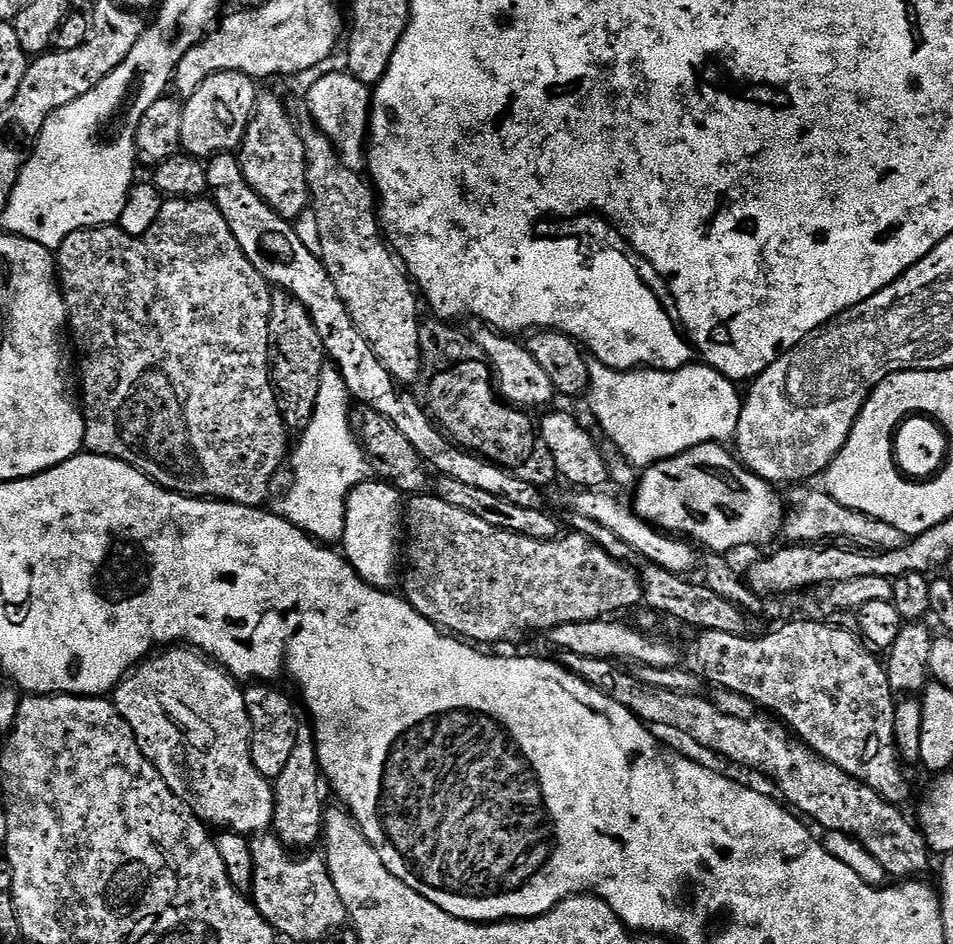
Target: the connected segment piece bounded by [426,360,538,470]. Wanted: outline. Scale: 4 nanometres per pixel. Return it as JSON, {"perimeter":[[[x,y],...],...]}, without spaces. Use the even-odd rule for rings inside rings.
{"perimeter":[[[486,362],[459,363],[448,371],[435,373],[430,379],[426,408],[450,440],[509,470],[520,469],[533,456],[536,444],[538,448],[534,422],[532,424],[525,411],[499,400],[491,367]]]}

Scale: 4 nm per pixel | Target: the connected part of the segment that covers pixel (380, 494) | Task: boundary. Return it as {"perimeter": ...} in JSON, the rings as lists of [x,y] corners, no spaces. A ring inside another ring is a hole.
{"perimeter":[[[376,478],[365,479],[364,483],[352,489],[346,502],[343,555],[367,584],[388,590],[398,580],[397,573],[395,576],[392,571],[396,568],[396,551],[399,548],[401,551],[402,493],[387,482]]]}

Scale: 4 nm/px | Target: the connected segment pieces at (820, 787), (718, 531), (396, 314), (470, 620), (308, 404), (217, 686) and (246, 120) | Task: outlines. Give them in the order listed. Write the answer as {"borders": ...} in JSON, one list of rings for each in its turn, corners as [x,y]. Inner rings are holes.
{"borders":[[[[560,652],[558,660],[575,676],[582,678],[602,694],[614,698],[614,702],[626,706],[626,710],[633,712],[645,724],[661,724],[664,728],[673,728],[674,731],[689,736],[694,743],[701,744],[744,768],[757,768],[758,771],[765,772],[770,779],[780,783],[785,796],[783,799],[801,817],[807,818],[813,825],[821,824],[825,833],[841,832],[854,837],[881,863],[882,870],[889,877],[916,878],[919,877],[916,876],[919,872],[927,870],[930,849],[921,829],[915,823],[912,825],[900,813],[903,811],[897,805],[882,799],[870,786],[855,780],[829,760],[824,760],[807,744],[796,742],[792,748],[793,737],[779,719],[768,714],[752,714],[747,718],[731,716],[719,703],[712,701],[711,704],[704,694],[675,692],[650,686],[639,680],[635,671],[627,672],[624,669],[627,667],[610,660],[586,658],[573,652]]],[[[723,443],[702,444],[643,469],[634,489],[636,515],[669,534],[703,546],[709,553],[728,554],[731,548],[744,548],[747,544],[768,544],[776,535],[779,537],[785,521],[785,501],[776,497],[777,489],[773,485],[758,478],[758,474],[745,468],[726,449],[728,448]]],[[[323,134],[304,136],[304,153],[308,159],[308,195],[310,209],[318,220],[319,237],[322,242],[324,261],[330,278],[334,278],[334,286],[338,286],[338,294],[362,338],[370,342],[374,354],[390,370],[396,381],[404,386],[412,386],[422,373],[420,358],[420,326],[422,315],[416,309],[418,292],[408,274],[408,267],[396,255],[393,245],[389,244],[382,231],[382,221],[378,215],[378,200],[363,175],[359,176],[352,168],[347,168],[336,153],[336,144]]],[[[416,494],[409,500],[412,501],[406,504],[408,569],[404,576],[402,572],[403,595],[418,614],[465,641],[488,646],[484,644],[516,640],[523,632],[548,634],[558,626],[615,617],[615,612],[624,612],[643,601],[637,569],[610,558],[602,546],[590,543],[584,536],[564,534],[554,540],[535,540],[498,530],[435,494]]],[[[283,290],[272,293],[268,346],[272,388],[276,391],[280,416],[288,429],[303,430],[312,421],[316,409],[318,386],[322,370],[326,366],[326,353],[322,346],[322,337],[318,335],[318,326],[314,326],[314,318],[310,318],[306,306],[302,306],[298,298]]],[[[168,646],[161,652],[164,652],[161,656],[153,654],[137,664],[116,685],[114,689],[114,703],[118,714],[122,714],[122,718],[126,718],[130,730],[134,730],[134,738],[138,742],[142,754],[158,770],[158,774],[162,774],[166,786],[170,786],[170,790],[174,790],[174,794],[178,794],[178,798],[182,798],[182,802],[186,802],[186,806],[190,806],[190,810],[197,818],[203,820],[209,826],[217,824],[215,826],[217,829],[240,832],[247,837],[251,837],[253,834],[267,833],[271,829],[272,819],[274,818],[276,793],[273,785],[265,780],[262,774],[258,774],[258,770],[254,766],[254,758],[250,754],[252,727],[250,726],[250,714],[246,710],[246,702],[244,701],[244,688],[241,687],[235,676],[221,668],[219,664],[205,656],[203,652],[191,646]]],[[[223,72],[208,76],[192,96],[183,101],[180,147],[187,155],[211,158],[221,152],[232,152],[244,143],[244,135],[256,110],[257,81],[241,72]]]]}

